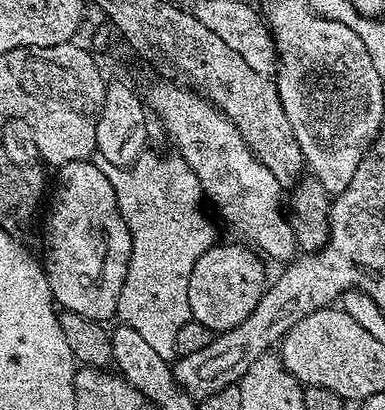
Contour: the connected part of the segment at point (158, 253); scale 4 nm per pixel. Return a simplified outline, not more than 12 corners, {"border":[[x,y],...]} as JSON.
{"border":[[179,153],[101,161],[132,237],[116,318],[173,359],[217,245]]}

